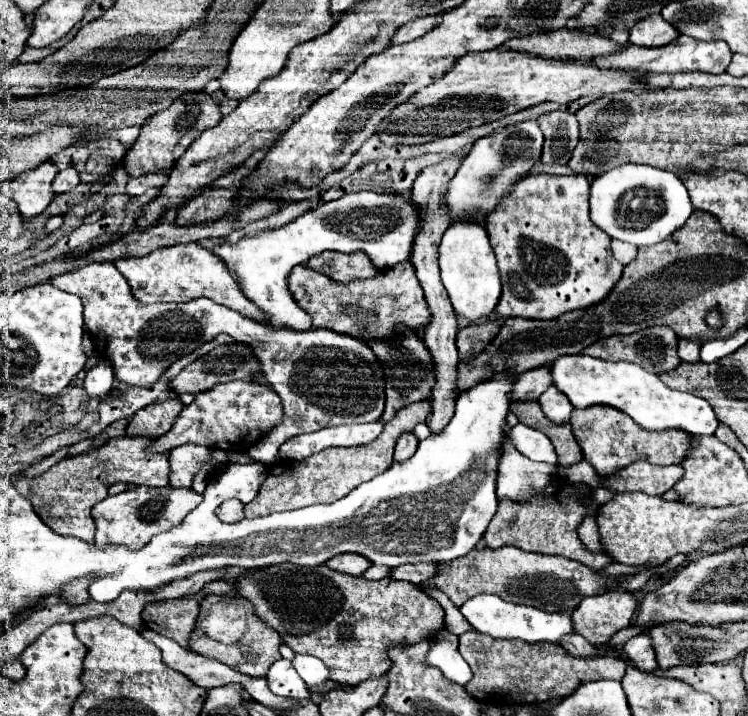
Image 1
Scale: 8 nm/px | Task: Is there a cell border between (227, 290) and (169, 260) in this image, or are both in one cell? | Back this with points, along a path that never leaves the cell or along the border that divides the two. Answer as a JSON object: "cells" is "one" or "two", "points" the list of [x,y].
{"cells":"one","points":[[198,272]]}

